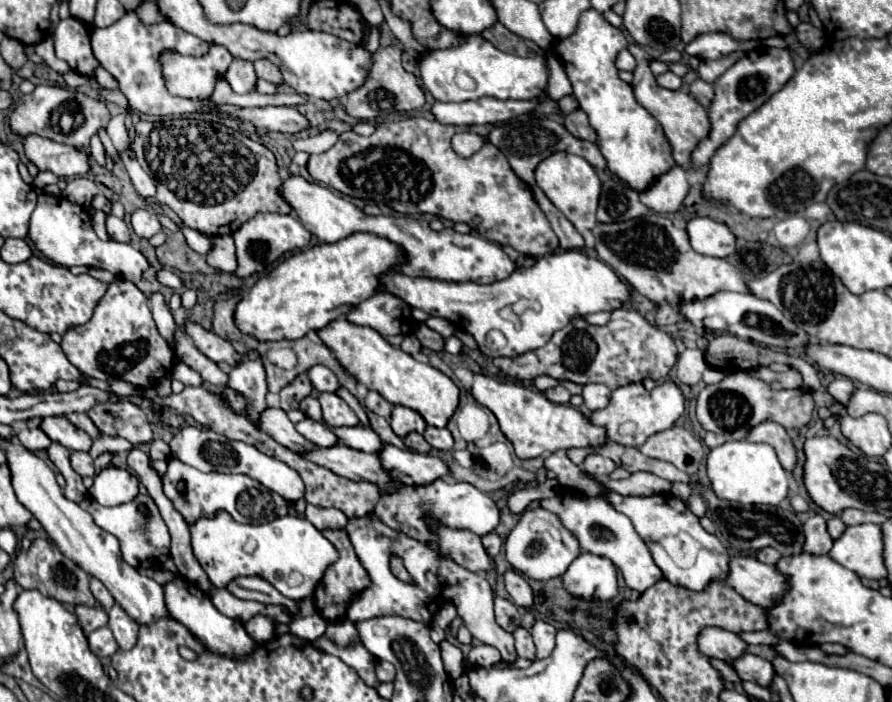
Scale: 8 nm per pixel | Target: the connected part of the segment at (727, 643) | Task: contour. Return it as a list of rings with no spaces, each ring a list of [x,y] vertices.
[[[704,627],[698,633],[696,643],[704,655],[722,661],[734,661],[736,657],[740,657],[740,653],[746,651],[746,643],[736,633],[724,631],[720,627]]]

